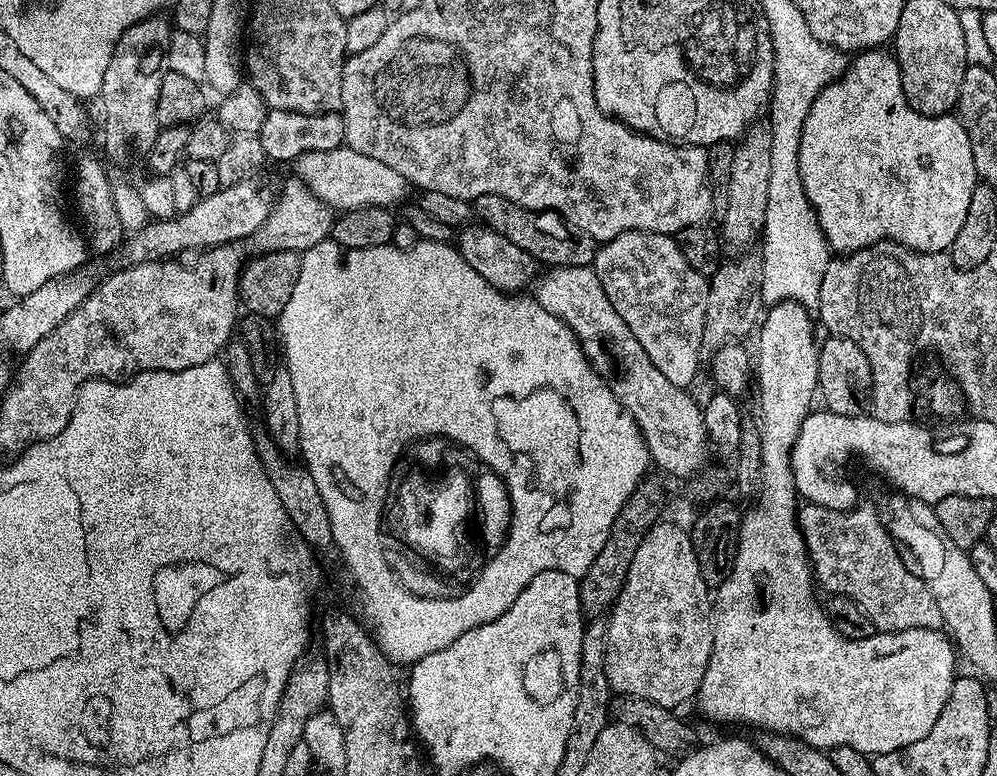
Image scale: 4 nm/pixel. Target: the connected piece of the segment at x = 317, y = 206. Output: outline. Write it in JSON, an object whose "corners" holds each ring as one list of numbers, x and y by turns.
{"corners":[[291,178,284,184,284,193,275,197,269,207,268,217,258,231,250,237,250,244,256,247,257,253,262,252,298,252,306,253,318,246,332,234,333,209,322,202,299,178]]}

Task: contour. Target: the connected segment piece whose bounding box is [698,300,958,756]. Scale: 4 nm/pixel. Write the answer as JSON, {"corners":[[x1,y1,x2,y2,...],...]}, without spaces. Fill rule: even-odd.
{"corners":[[781,300,779,304,771,305,763,313,762,319,758,325,758,337,760,341,756,344,756,354,754,350,754,380,760,383,760,420,759,433,761,436,761,468,759,473,758,491,755,493,754,501,756,505,753,506,749,512,743,513,740,521,740,541,736,547,736,557,734,558,734,566,730,570,730,574,726,578,726,582,722,582,722,586,715,589,714,592,714,611,712,614,712,633,714,634,714,646,712,647,712,653,710,654,710,662,706,666,706,674,702,678,700,683,700,690,698,693,698,701,700,700,700,708,709,716,712,720,721,720,724,724,753,724,756,730,763,730,765,732,776,732,780,736,797,736,802,742,806,742,812,748,818,748,821,750,831,750,838,746,854,746,854,750,863,752,865,754,871,754,872,756,881,756,886,754,890,750,898,750,899,748,905,748,910,746,914,742,918,742,922,738,926,738,926,734,930,734,931,728,934,726,934,722,938,722,938,714,942,714,942,710,946,706,946,702,950,698,950,690,952,689,953,682,958,679,958,671,956,672,956,660,958,661,958,652,954,647,953,641,949,639,943,631,935,628,911,628,910,630,902,630,901,632,876,632,871,634,872,636,864,636,861,640,847,640,834,625,828,621,826,613,820,609,820,604,816,601,817,589,814,587,814,577,812,575,812,566,808,563,808,551,806,550,806,542,804,541,804,535,800,533,800,526,798,523,798,497,796,494,796,487,794,486,794,478,792,477,792,446,798,438,798,430,802,426,802,422,808,417,808,413,813,411,814,404,812,404,812,396,814,400,814,393,817,391,816,383,818,382,818,336,812,333,812,320,810,317,809,309,802,307,802,305,796,300]]}

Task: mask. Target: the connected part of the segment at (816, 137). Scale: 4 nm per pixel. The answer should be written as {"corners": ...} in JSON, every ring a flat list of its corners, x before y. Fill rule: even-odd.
{"corners":[[864,50,853,55,844,75,833,84,827,84,818,94,818,98,814,98,814,106,810,106,810,114,806,114,806,122,802,126,802,142,798,150,802,186,833,253,857,252,866,246,877,244,880,240,893,240,914,252,948,252,954,238,958,238,958,230,966,219,967,208,970,207,970,194,974,194,978,183,974,157,970,155,970,138,966,138,966,130,955,115,923,116,910,107,902,90,902,78,896,57,891,51,884,51,888,50]]}

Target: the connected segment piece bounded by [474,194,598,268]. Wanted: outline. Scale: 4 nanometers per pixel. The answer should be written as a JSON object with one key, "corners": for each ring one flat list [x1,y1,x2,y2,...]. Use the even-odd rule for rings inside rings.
{"corners":[[486,194,474,201,474,216,484,227,502,234,502,238,508,238,510,242,514,242,514,246,526,250,526,254,530,254,532,259,541,265,553,268,565,268,566,266,582,266,587,268,595,261,598,241,592,236,587,236,584,232,573,231,556,212,531,212,529,208,518,206,498,194]]}

